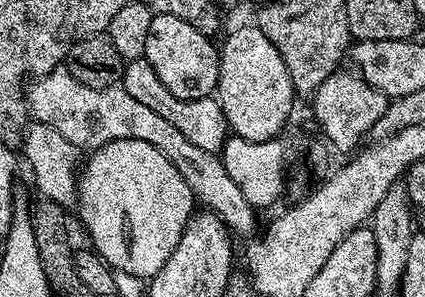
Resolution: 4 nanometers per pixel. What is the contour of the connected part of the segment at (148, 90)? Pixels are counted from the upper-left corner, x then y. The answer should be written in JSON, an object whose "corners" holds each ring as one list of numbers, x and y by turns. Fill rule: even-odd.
{"corners":[[146,56,124,63,121,87,125,90,125,94,129,94,136,102,141,102,149,110,154,110,160,118,169,121,176,130,181,130,181,134,185,134,185,138,189,138,193,146,216,154,222,153,223,144,229,138,229,129,222,106,214,95,186,101,169,94,161,78,157,78,157,70,149,66]]}

